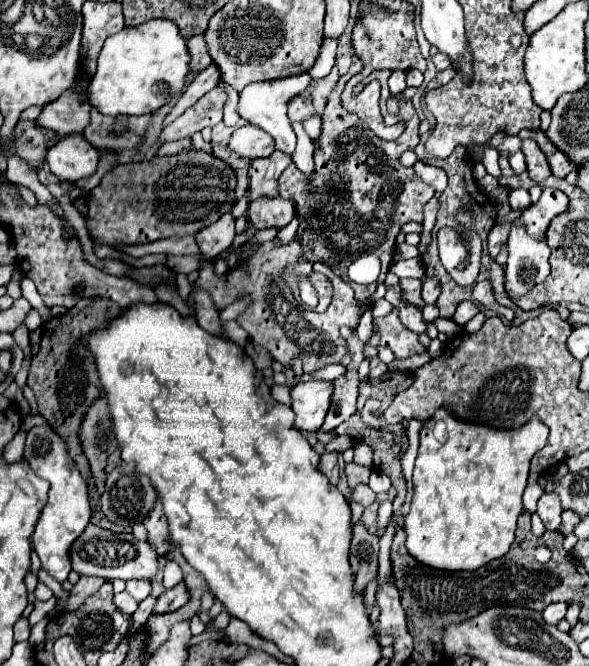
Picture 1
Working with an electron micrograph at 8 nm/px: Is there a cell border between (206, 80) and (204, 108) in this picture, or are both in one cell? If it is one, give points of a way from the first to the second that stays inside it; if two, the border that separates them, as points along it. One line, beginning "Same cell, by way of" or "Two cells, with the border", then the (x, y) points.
Two cells, with the border (165, 125), (171, 124), (176, 118), (179, 118), (188, 108), (191, 108), (200, 98), (203, 98), (208, 92), (212, 91), (212, 88), (219, 84)

